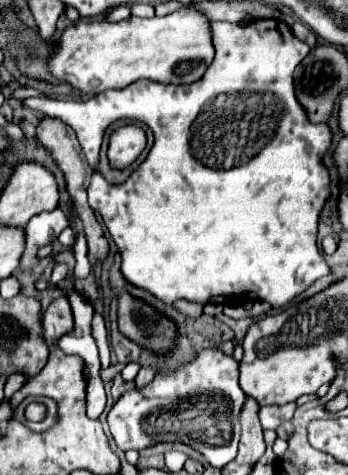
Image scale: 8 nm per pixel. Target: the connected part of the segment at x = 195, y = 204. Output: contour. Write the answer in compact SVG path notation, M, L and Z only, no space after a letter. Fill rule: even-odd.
M270 19L250 23L214 21L210 23L210 35L216 51L214 61L204 77L190 85L164 85L142 79L120 91L102 91L88 101L31 97L22 103L46 117L62 119L76 131L94 171L88 187L90 207L102 215L122 255L120 271L130 285L148 291L164 305L172 305L178 299L200 305L266 301L280 309L316 279L330 273L316 245L316 227L330 195L330 175L322 165L322 155L332 135L326 123L314 125L306 119L304 109L296 101L292 77L310 47L296 39L290 27L286 29L284 23L272 23ZM120 119L148 125L154 133L154 145L146 161L124 183L112 185L98 173L100 157L92 157L92 153L100 151L108 123Z

